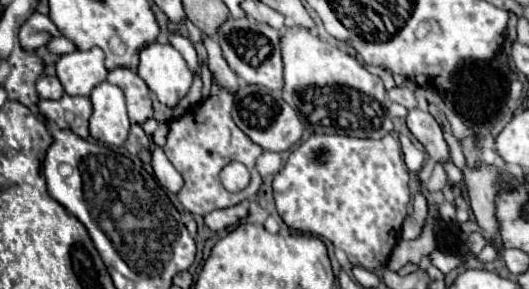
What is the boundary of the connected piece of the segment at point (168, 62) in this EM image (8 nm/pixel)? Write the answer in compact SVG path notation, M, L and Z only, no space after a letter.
M153 42L139 54L139 76L145 80L149 90L165 106L177 106L177 102L189 92L193 74L171 44Z

